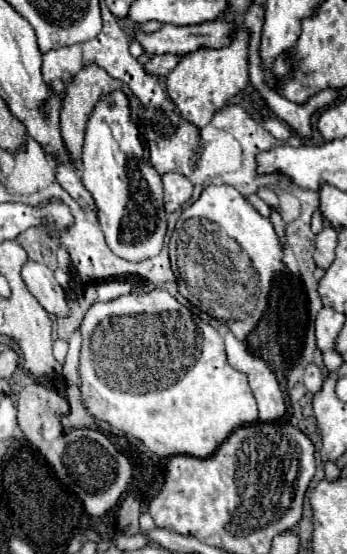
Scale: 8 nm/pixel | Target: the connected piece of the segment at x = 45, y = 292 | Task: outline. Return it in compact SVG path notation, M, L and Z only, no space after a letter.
M28 260L22 270L22 278L28 286L28 290L36 296L36 300L44 306L46 312L56 314L56 316L66 316L68 306L66 306L66 294L62 286L56 282L54 272L34 260Z

